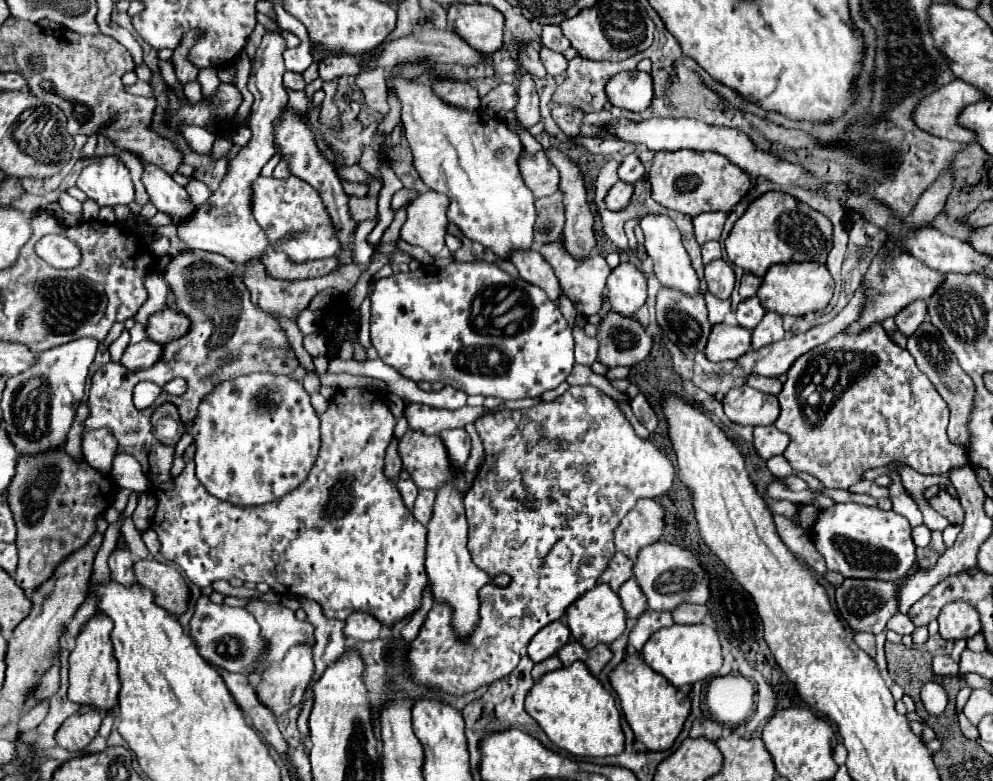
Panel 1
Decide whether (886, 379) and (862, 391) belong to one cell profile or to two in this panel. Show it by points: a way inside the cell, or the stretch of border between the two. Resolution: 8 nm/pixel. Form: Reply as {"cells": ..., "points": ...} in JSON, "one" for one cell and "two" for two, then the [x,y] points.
{"cells":"one","points":[[870,377]]}

